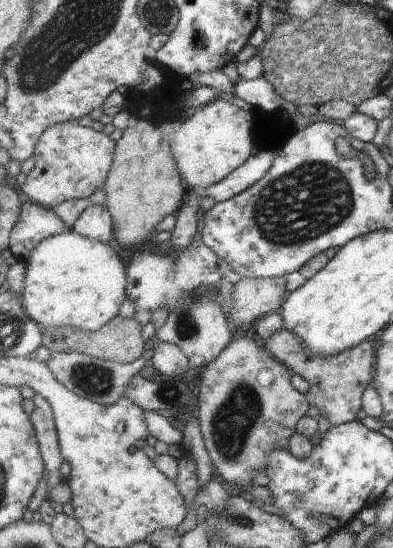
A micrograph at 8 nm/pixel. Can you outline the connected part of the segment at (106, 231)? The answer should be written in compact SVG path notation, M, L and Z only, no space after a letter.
M92 204L82 213L82 217L73 225L84 237L95 239L105 244L115 243L115 221L107 206Z

